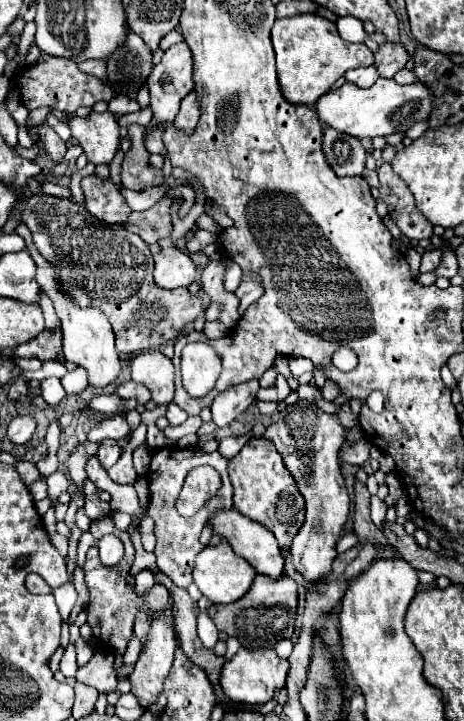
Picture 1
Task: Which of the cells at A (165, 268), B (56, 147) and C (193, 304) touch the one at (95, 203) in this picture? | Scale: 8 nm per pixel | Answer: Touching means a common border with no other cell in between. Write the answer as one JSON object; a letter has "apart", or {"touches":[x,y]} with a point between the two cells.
{"A":"apart","B":"apart","C":{"touches":[101,219]}}

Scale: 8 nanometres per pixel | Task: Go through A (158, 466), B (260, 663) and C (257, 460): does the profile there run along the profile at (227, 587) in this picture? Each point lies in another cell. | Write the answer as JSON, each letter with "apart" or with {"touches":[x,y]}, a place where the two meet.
{"A":{"touches":[194,566]},"B":"apart","C":"apart"}

